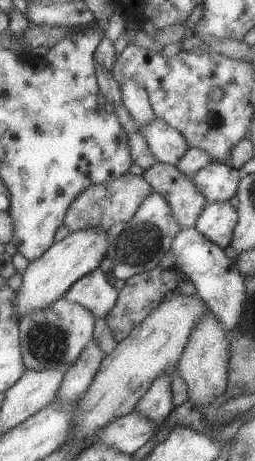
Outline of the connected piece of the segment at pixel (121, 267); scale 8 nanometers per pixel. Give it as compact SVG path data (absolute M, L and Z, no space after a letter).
M157 192L150 193L129 221L112 224L107 230L106 257L113 262L109 276L125 281L129 276L152 270L164 252L171 248L172 239L180 229L163 196Z

